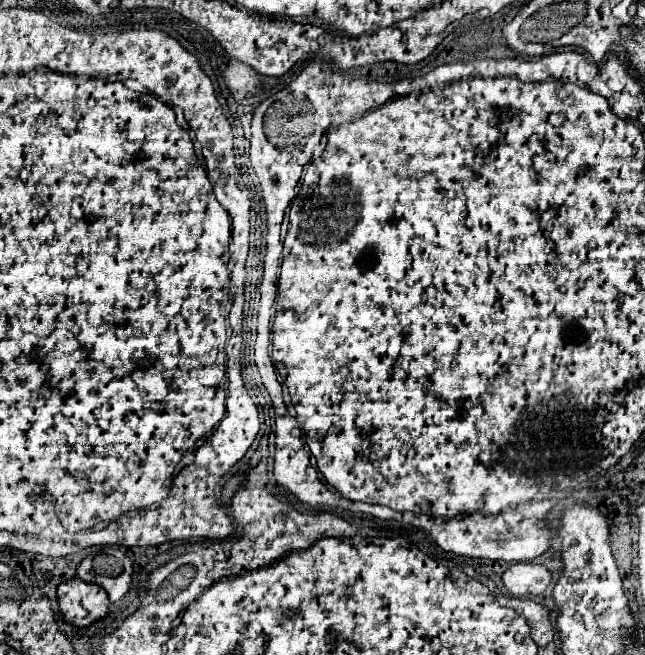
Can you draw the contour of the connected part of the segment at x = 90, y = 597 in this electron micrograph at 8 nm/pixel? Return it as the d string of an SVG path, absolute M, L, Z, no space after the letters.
M71 579L59 585L59 607L67 623L89 627L105 619L109 611L109 597L99 585Z

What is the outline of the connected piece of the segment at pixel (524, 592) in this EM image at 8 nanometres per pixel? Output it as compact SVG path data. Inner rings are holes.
M515 563L503 573L503 583L513 597L533 597L549 587L551 573L543 565Z

